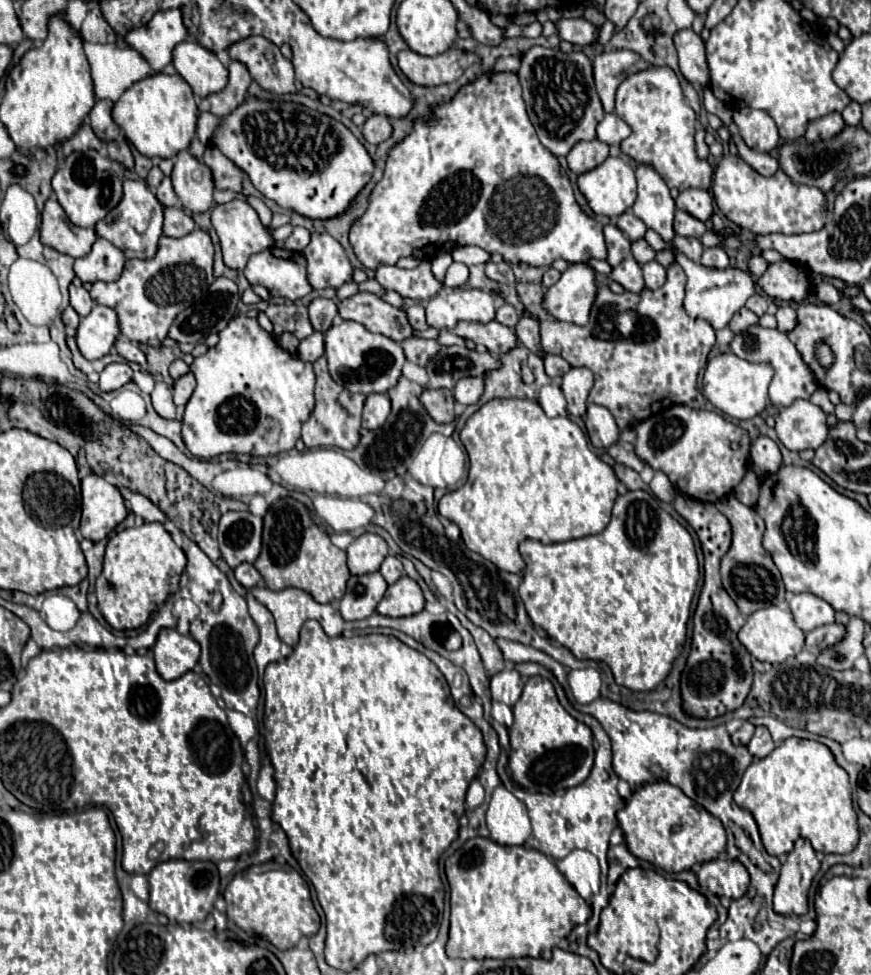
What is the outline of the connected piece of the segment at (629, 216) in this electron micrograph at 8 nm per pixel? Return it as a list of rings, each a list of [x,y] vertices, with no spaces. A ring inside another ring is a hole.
[[[627,209],[623,215],[619,215],[619,219],[617,219],[617,227],[619,227],[631,241],[641,239],[641,237],[645,235],[645,231],[647,231],[645,223],[643,223],[641,219],[637,219],[637,217],[633,215],[631,209]]]

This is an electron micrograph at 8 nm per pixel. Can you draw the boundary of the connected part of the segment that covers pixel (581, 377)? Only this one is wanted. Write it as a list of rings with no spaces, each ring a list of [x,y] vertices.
[[[571,367],[561,381],[561,389],[567,399],[567,411],[583,417],[587,411],[587,395],[591,391],[593,375],[585,367]]]

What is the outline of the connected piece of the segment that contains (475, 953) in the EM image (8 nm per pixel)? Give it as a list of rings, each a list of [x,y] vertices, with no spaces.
[[[473,837],[447,857],[445,875],[451,890],[449,957],[549,959],[557,941],[591,916],[590,906],[561,875],[555,863],[527,845],[509,847],[485,837]]]

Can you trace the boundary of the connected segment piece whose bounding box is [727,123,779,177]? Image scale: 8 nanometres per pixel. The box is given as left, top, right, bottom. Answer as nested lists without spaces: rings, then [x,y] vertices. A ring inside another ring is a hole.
[[[731,123],[727,129],[729,129],[729,133],[731,133],[733,143],[735,143],[737,149],[739,149],[739,157],[741,157],[753,171],[757,171],[757,173],[763,175],[763,177],[769,177],[769,175],[775,175],[775,173],[777,173],[779,163],[775,163],[775,157],[771,157],[769,153],[757,153],[757,151],[753,151],[753,149],[749,149],[749,147],[743,143],[743,139],[739,137],[739,131],[737,131],[737,125],[735,125],[735,123]]]

